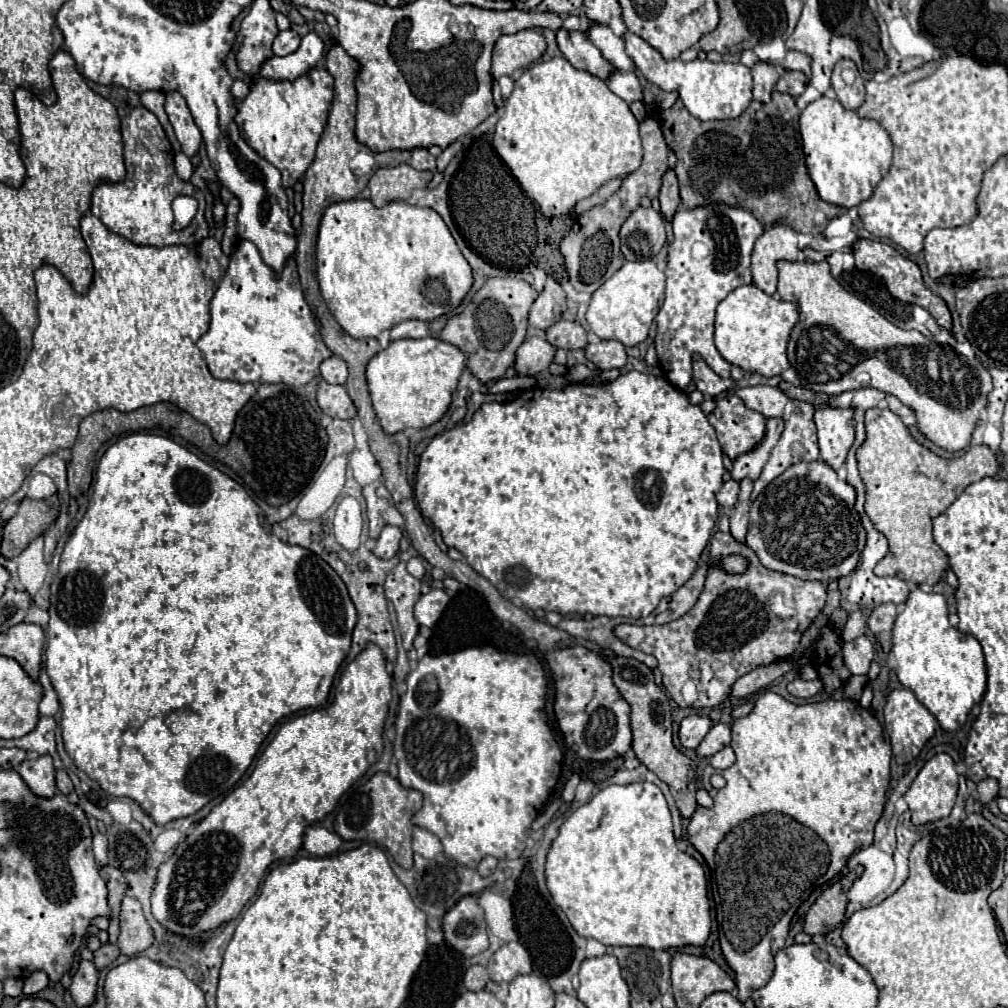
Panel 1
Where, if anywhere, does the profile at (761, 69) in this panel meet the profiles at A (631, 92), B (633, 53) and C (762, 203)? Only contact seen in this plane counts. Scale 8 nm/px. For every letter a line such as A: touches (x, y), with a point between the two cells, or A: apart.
A: apart
B: touches (752, 84)
C: touches (765, 102)

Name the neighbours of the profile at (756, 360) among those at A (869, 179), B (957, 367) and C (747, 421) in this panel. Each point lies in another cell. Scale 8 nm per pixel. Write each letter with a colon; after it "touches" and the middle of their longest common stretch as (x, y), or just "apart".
A: apart
B: touches (795, 324)
C: apart

